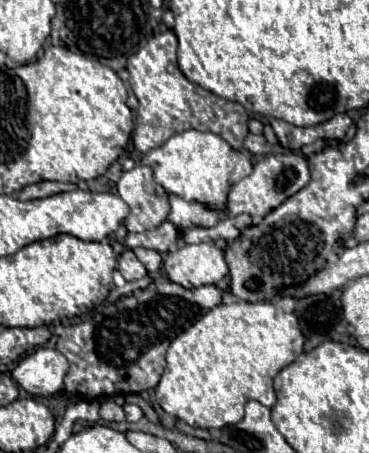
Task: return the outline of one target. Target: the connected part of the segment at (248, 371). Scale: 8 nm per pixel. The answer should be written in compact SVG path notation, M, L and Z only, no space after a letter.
M233 299L221 303L171 341L167 349L167 365L157 385L155 399L163 411L193 427L221 429L225 425L239 423L239 419L243 419L243 407L249 399L255 399L265 407L275 405L273 379L283 367L293 363L303 353L303 341L297 317L293 313L285 313L269 301L249 303Z

